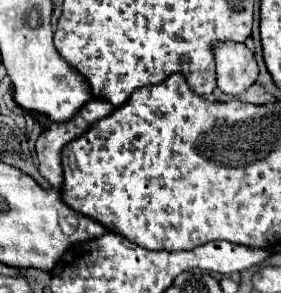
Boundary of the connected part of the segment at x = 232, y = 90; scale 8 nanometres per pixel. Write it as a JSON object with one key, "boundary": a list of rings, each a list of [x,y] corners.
{"boundary":[[[219,43],[219,47],[215,49],[215,61],[217,87],[231,97],[245,93],[257,81],[259,67],[255,55],[243,43]]]}

